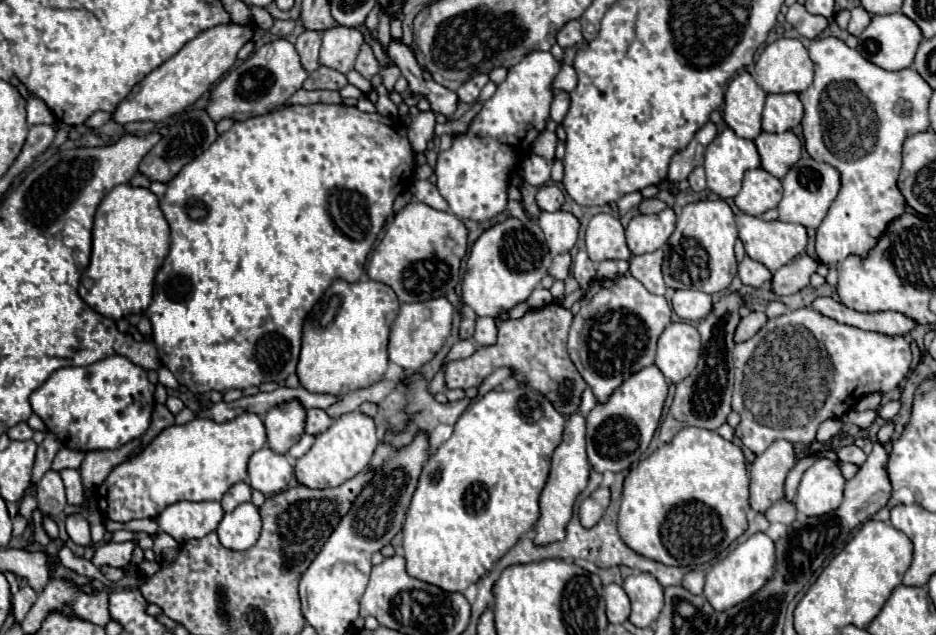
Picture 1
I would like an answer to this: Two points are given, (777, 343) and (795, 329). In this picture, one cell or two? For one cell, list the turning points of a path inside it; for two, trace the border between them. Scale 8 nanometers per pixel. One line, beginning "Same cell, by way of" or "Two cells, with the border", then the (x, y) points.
Same cell, by way of (787, 338)

